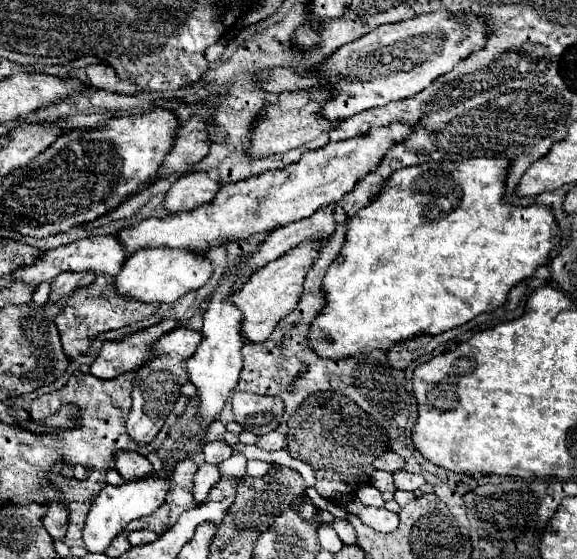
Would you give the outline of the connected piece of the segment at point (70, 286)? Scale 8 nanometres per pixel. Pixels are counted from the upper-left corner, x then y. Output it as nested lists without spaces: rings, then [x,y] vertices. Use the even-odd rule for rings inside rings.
[[[63,272],[53,280],[53,290],[51,290],[51,300],[59,300],[63,296],[69,296],[75,288],[89,286],[95,280],[95,272]]]

